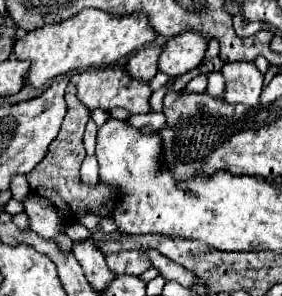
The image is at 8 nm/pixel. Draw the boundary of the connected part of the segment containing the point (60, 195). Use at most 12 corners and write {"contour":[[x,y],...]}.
{"contour":[[66,90],[68,114],[30,190],[64,218],[84,208],[112,216],[118,192],[80,182],[88,108]]}

